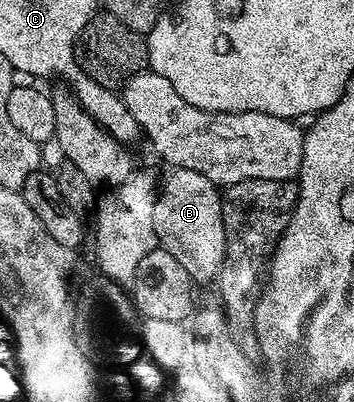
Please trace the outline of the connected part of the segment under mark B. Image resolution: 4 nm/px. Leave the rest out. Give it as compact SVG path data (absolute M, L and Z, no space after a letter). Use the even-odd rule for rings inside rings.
M191 170L173 171L170 179L161 183L154 209L154 227L158 237L158 246L172 252L188 276L195 283L213 283L218 277L224 252L226 251L226 233L222 219L222 195L208 176Z

